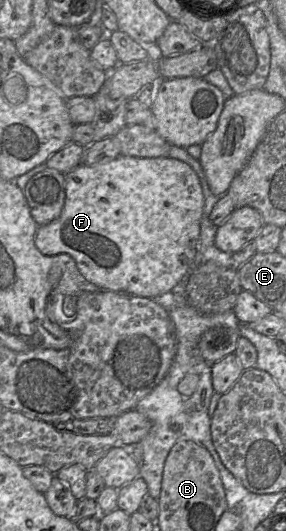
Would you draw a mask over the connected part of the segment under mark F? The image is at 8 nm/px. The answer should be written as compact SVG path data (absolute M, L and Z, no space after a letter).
M119 156L103 164L88 166L80 163L65 174L65 202L61 215L52 222L38 228L35 235L35 245L44 255L53 256L61 253L70 255L76 262L80 273L101 290L123 292L137 297L155 299L171 292L199 263L198 240L203 207L204 196L197 174L189 165L178 159L171 157L138 158Z

